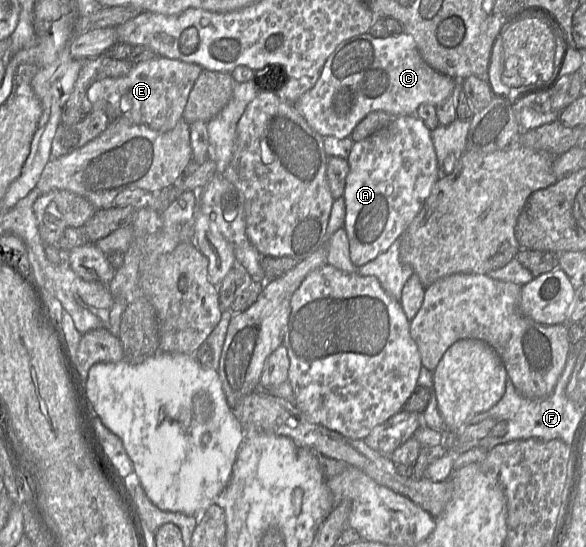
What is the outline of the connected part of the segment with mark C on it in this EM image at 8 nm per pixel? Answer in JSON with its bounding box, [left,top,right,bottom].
[294,33,459,138]

